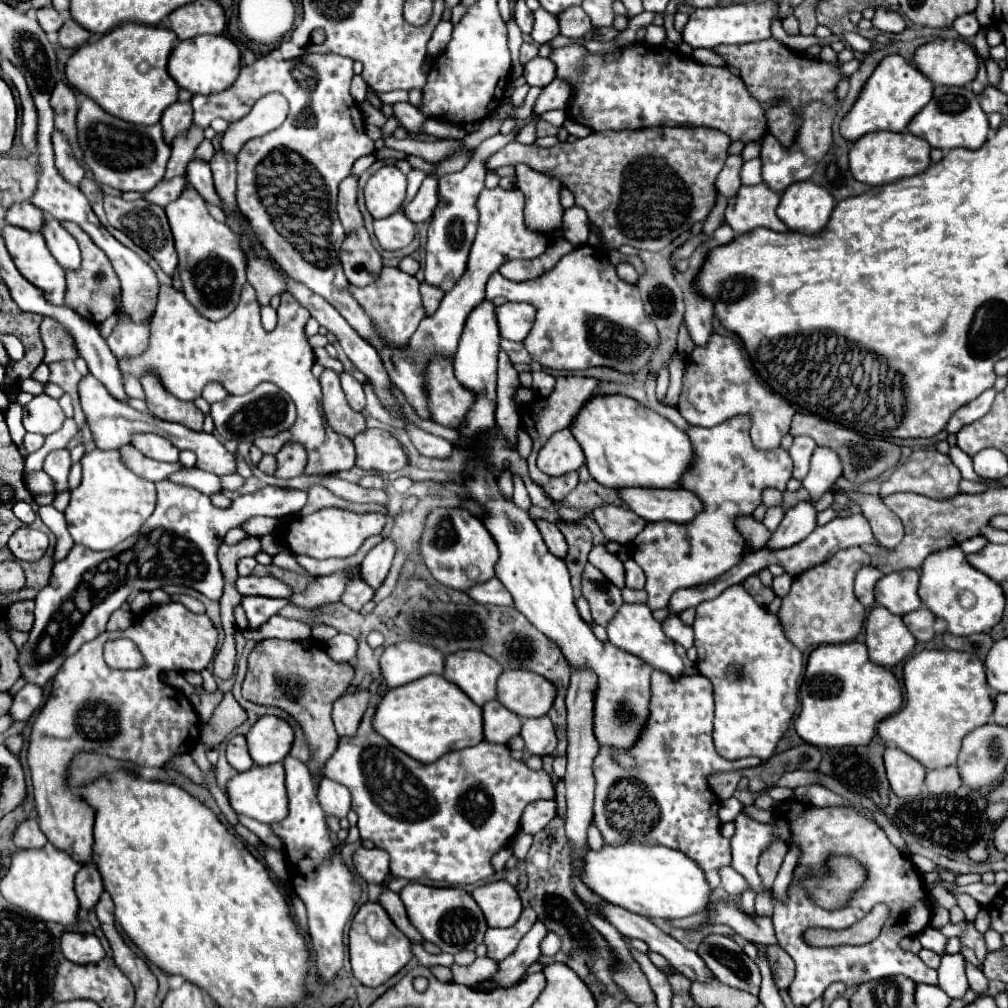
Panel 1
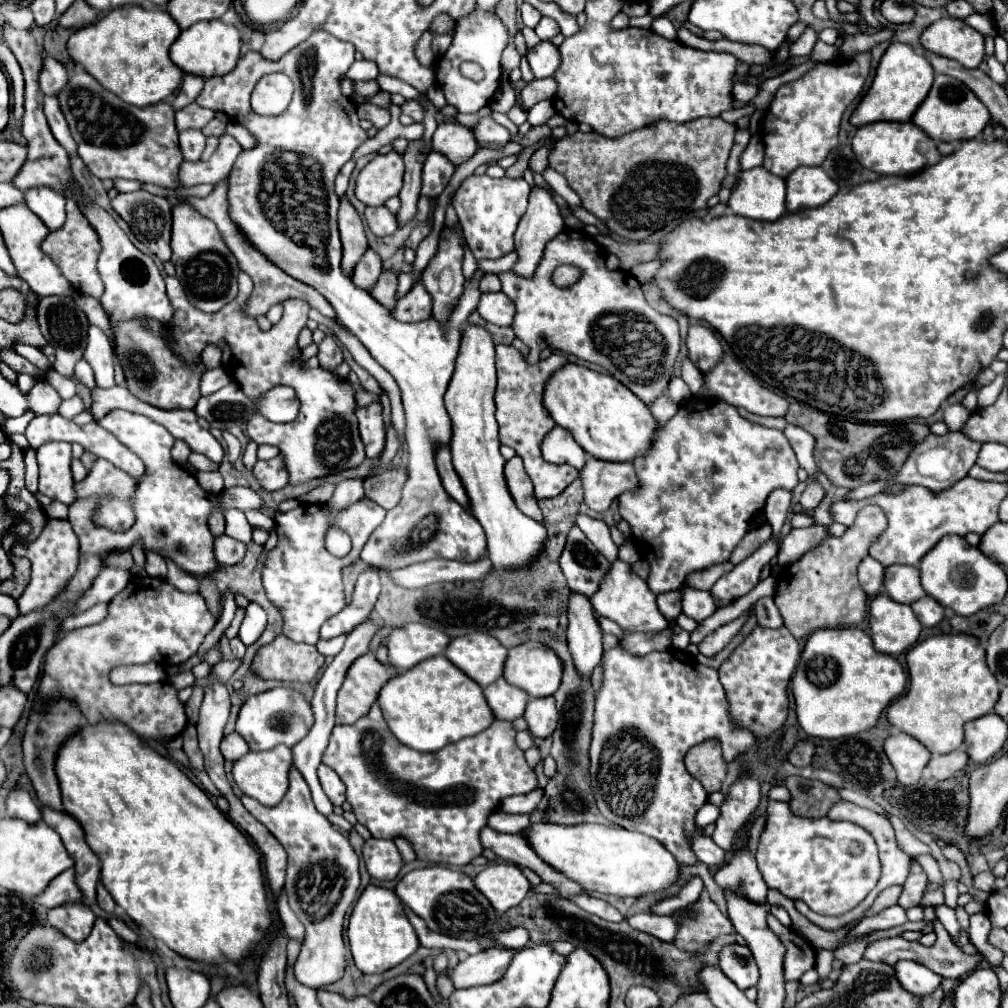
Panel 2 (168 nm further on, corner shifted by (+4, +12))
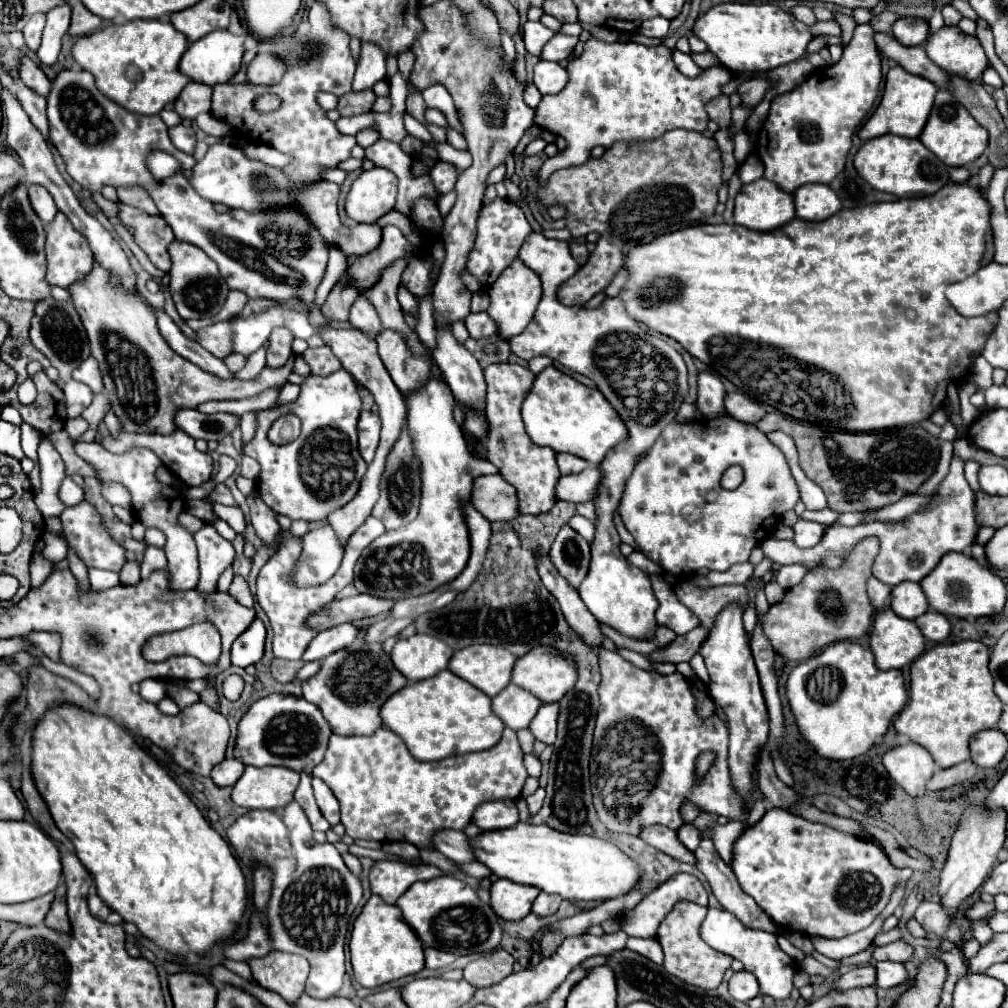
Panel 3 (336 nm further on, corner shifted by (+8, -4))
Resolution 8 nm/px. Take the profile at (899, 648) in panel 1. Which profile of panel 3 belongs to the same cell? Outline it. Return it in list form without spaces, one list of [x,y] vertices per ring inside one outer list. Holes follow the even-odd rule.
[[[890,608],[878,612],[870,630],[870,650],[880,670],[904,668],[926,648],[926,638],[912,620],[896,616]]]

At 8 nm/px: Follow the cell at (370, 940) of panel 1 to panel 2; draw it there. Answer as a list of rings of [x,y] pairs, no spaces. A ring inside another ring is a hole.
[[[372,884],[364,888],[352,910],[348,924],[348,944],[356,968],[364,974],[382,974],[404,962],[420,946],[412,924],[404,916],[400,898],[392,890]]]

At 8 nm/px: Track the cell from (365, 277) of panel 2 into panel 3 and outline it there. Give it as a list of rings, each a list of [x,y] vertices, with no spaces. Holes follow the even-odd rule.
[[[362,294],[358,296],[356,304],[350,310],[350,324],[352,328],[364,334],[378,336],[382,332],[382,324],[380,324],[380,318],[376,316],[376,310],[372,308],[372,304],[368,304],[368,300],[364,300]]]

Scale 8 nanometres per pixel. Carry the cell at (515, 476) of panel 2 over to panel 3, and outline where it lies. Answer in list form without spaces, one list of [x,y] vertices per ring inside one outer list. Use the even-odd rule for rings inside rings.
[[[500,474],[478,476],[472,488],[472,506],[486,520],[510,520],[518,516],[516,490]]]

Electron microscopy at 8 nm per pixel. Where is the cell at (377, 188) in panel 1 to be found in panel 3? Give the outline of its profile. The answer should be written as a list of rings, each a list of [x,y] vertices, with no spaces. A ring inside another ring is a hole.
[[[386,168],[362,172],[346,196],[346,214],[356,222],[376,222],[396,204],[396,176]]]

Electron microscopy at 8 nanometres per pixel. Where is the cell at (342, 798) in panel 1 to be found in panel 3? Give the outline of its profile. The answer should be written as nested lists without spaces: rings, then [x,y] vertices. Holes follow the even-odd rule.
[[[312,778],[312,788],[314,788],[314,796],[316,796],[316,804],[322,812],[322,816],[334,826],[340,822],[340,812],[338,812],[338,800],[332,794],[332,790],[326,786],[324,780],[320,778]]]

